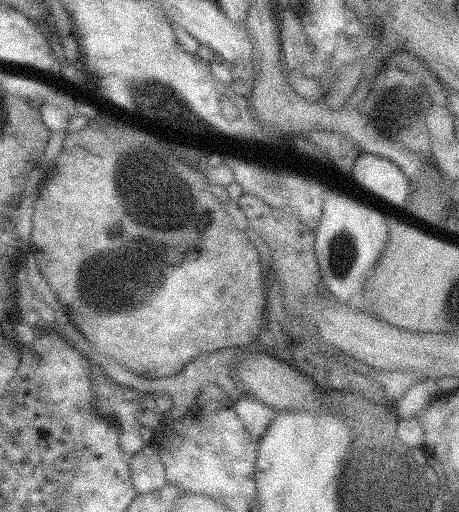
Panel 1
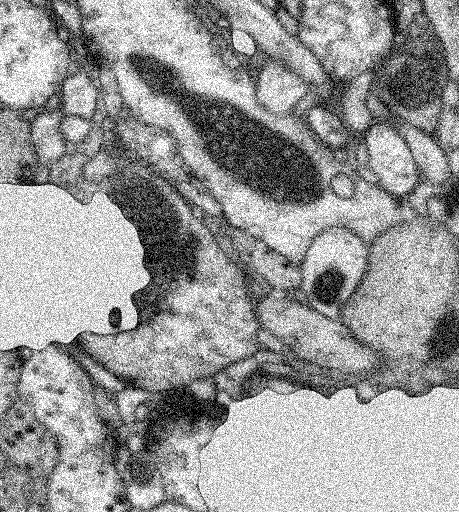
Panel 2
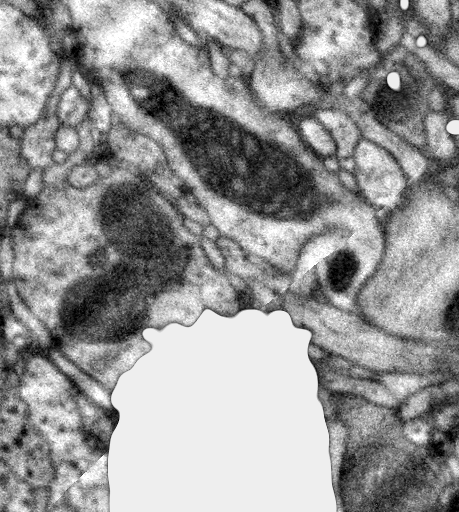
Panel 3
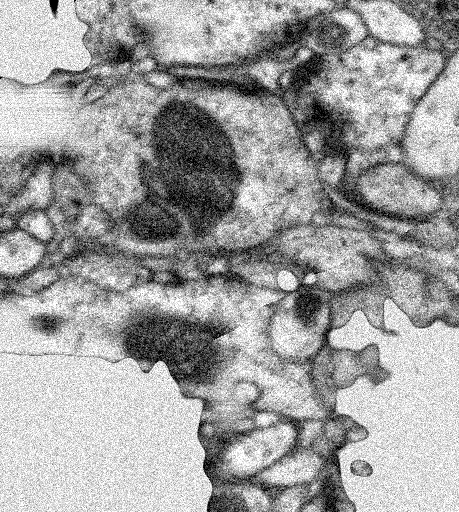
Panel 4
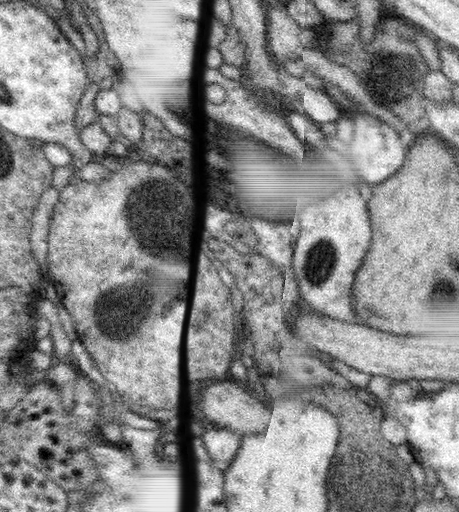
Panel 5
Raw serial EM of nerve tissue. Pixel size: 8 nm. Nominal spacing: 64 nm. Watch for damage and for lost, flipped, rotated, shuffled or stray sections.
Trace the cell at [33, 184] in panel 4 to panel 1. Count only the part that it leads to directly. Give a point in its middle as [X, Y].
[55, 111]

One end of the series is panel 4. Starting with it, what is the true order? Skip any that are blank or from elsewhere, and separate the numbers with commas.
4, 2, 3, 1, 5

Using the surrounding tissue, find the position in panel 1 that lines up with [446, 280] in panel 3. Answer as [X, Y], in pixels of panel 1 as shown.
[443, 271]

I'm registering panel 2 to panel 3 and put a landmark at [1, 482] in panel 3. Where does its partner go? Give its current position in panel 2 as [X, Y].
[12, 470]

